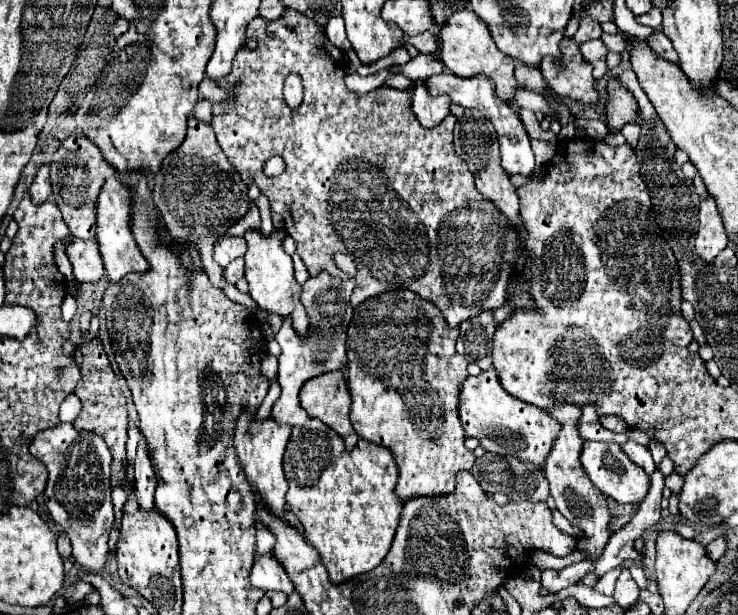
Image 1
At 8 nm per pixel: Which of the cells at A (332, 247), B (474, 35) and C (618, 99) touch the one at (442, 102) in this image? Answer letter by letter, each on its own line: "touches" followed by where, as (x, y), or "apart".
A: touches (418, 119)
B: apart
C: apart

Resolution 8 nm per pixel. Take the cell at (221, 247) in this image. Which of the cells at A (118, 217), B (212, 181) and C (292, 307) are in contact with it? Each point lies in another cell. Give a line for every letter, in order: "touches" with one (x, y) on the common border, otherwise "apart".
A: apart
B: touches (212, 251)
C: touches (246, 244)

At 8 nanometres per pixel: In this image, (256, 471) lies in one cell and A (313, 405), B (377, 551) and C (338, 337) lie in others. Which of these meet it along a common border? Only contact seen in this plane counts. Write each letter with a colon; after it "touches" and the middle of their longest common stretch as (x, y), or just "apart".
A: apart
B: touches (282, 465)
C: touches (280, 422)

